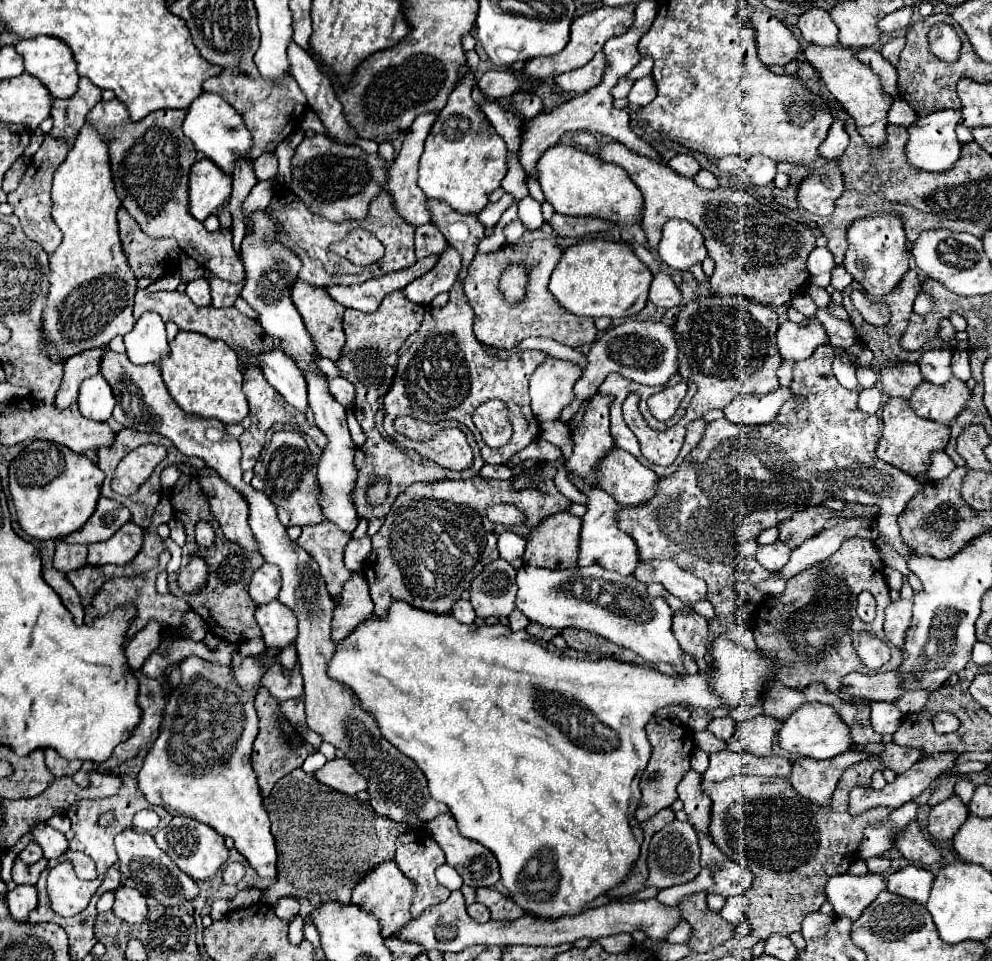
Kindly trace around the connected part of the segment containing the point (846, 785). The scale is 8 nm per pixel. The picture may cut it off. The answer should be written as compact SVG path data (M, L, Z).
M891 742L879 758L867 758L839 778L831 804L817 806L803 800L787 778L759 778L759 776L733 776L723 782L703 780L703 790L713 800L709 834L713 844L731 860L751 868L755 880L745 896L749 900L747 920L751 924L751 936L767 940L771 934L793 934L801 930L803 918L819 910L827 900L825 882L829 876L847 872L849 864L857 858L857 848L863 840L863 830L883 818L889 810L879 806L859 816L849 814L849 792L853 786L869 786L871 776L877 770L891 768L895 774L909 770L919 758L921 750L901 748Z

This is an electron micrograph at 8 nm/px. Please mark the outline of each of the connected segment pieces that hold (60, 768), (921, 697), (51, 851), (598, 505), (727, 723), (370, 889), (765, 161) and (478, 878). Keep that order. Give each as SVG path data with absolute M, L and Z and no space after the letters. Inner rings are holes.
M53 748L45 750L45 764L51 770L51 774L57 778L59 776L73 776L81 768L81 762L77 762L77 760L69 762L65 758L59 758L59 754Z
M909 690L909 692L903 692L895 704L901 712L913 712L913 710L921 710L921 706L925 706L929 694L921 694L921 690Z
M37 822L35 826L31 826L29 834L31 834L33 842L37 842L41 846L43 858L47 858L47 860L59 858L59 854L67 850L67 840L63 833L47 826L47 822Z
M567 472L569 482L587 496L587 514L583 516L583 524L581 524L581 534L579 534L579 558L577 558L577 566L591 566L597 564L601 568L607 570L615 570L621 576L631 576L633 574L633 566L639 560L637 554L637 546L633 542L633 538L629 538L629 534L617 530L615 524L615 512L619 508L617 502L613 502L613 498L609 498L609 494L605 494L601 488L589 486L585 484L585 480L573 472Z
M725 716L725 718L713 718L711 724L707 726L707 730L711 734L715 734L717 738L721 738L721 740L727 742L731 738L731 734L733 734L733 726L735 726L733 718L731 716Z
M381 862L375 870L365 874L361 882L353 888L353 896L351 896L353 906L373 914L379 920L383 938L393 936L393 930L397 930L397 926L403 926L405 922L409 922L411 900L413 900L413 882L409 882L409 878L405 878L401 870L397 870L395 862Z
M751 156L747 162L745 162L745 174L749 178L751 184L755 186L763 186L763 184L769 184L773 182L777 170L775 170L775 162L767 156Z
M449 812L437 816L433 822L429 822L427 830L433 836L433 840L441 846L441 850L445 852L447 864L453 866L459 872L459 876L463 878L463 882L467 886L471 886L471 888L489 888L489 886L497 884L497 880L499 880L499 864L497 864L495 856L485 846L461 836L459 830L457 830L457 824L455 824L455 820L453 820L453 816Z

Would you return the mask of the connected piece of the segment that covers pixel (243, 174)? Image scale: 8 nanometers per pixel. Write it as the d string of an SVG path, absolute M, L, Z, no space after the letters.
M238 160L232 176L232 194L227 207L232 214L233 246L239 258L241 258L241 242L245 238L242 204L257 182L251 161Z

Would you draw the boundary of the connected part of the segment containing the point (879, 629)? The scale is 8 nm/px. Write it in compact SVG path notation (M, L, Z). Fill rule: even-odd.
M849 538L849 542L843 542L843 546L825 562L811 564L801 576L791 578L783 594L765 596L759 602L753 622L755 642L759 650L775 658L777 678L787 688L803 690L813 682L821 682L829 692L851 702L851 698L841 694L843 676L849 672L871 672L857 656L851 636L863 628L885 640L883 610L889 602L889 586L883 576L883 560L877 546L871 540ZM863 590L877 596L877 618L871 624L861 622L855 612L855 600Z

